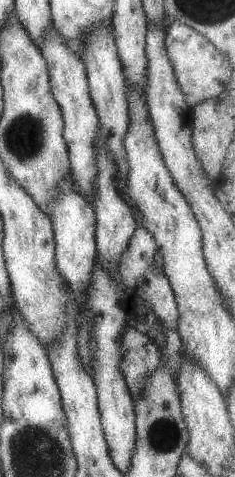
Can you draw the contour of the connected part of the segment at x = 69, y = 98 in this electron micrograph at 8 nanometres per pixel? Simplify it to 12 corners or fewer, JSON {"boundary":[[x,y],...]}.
{"boundary":[[53,26],[38,49],[78,193],[90,201],[98,118],[84,66]]}

